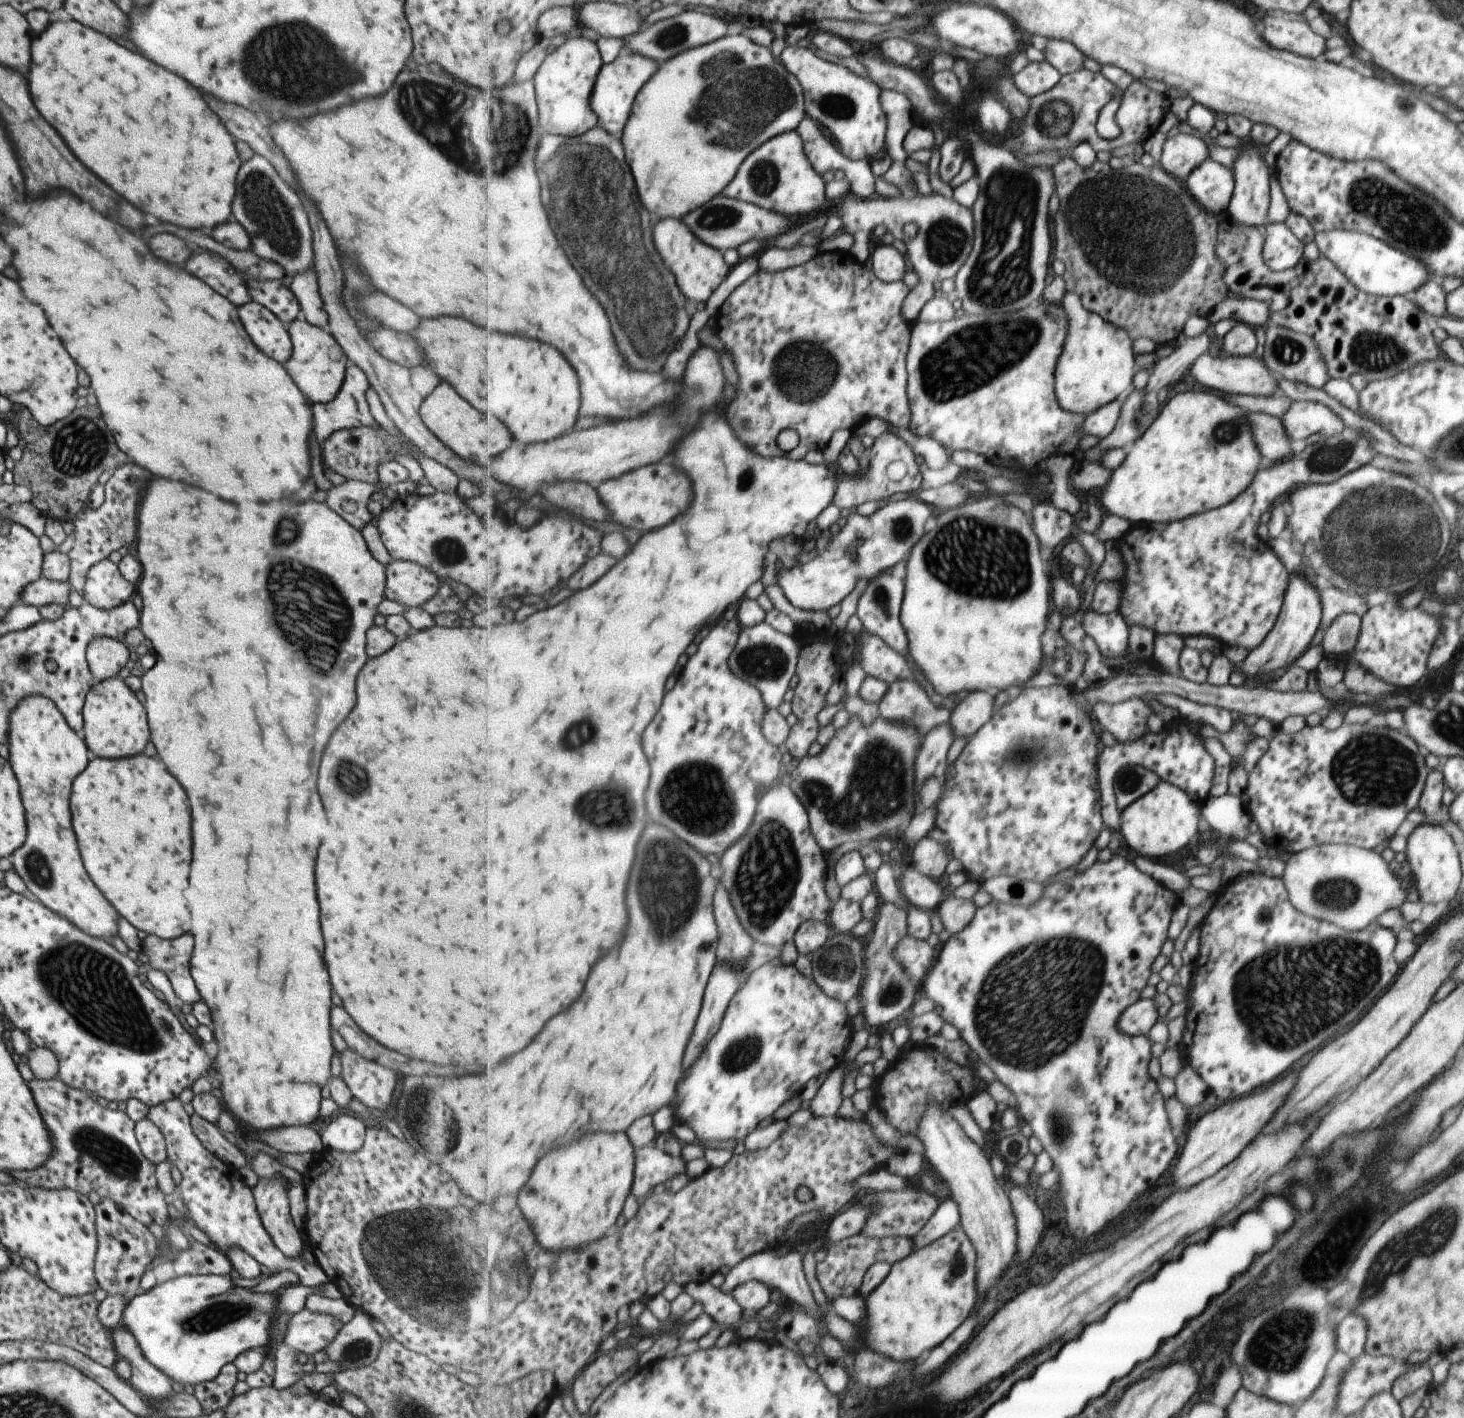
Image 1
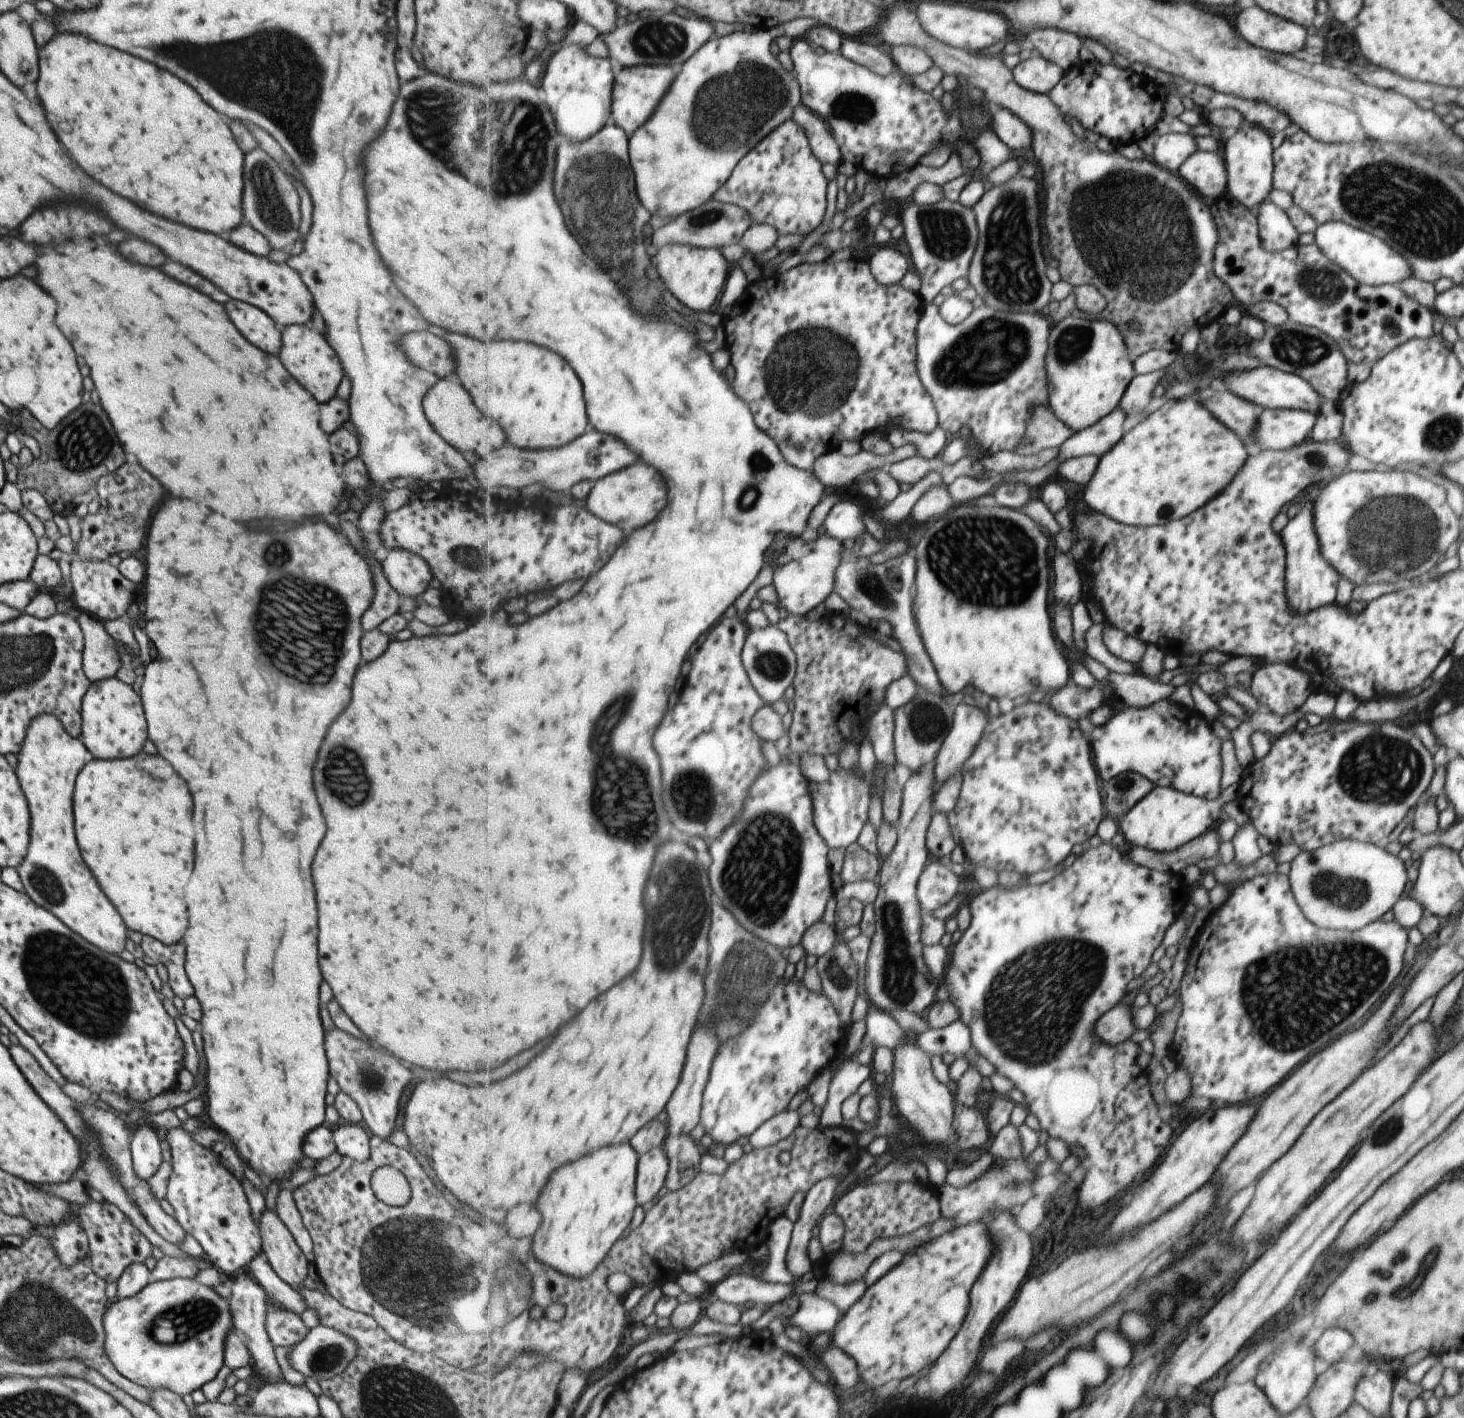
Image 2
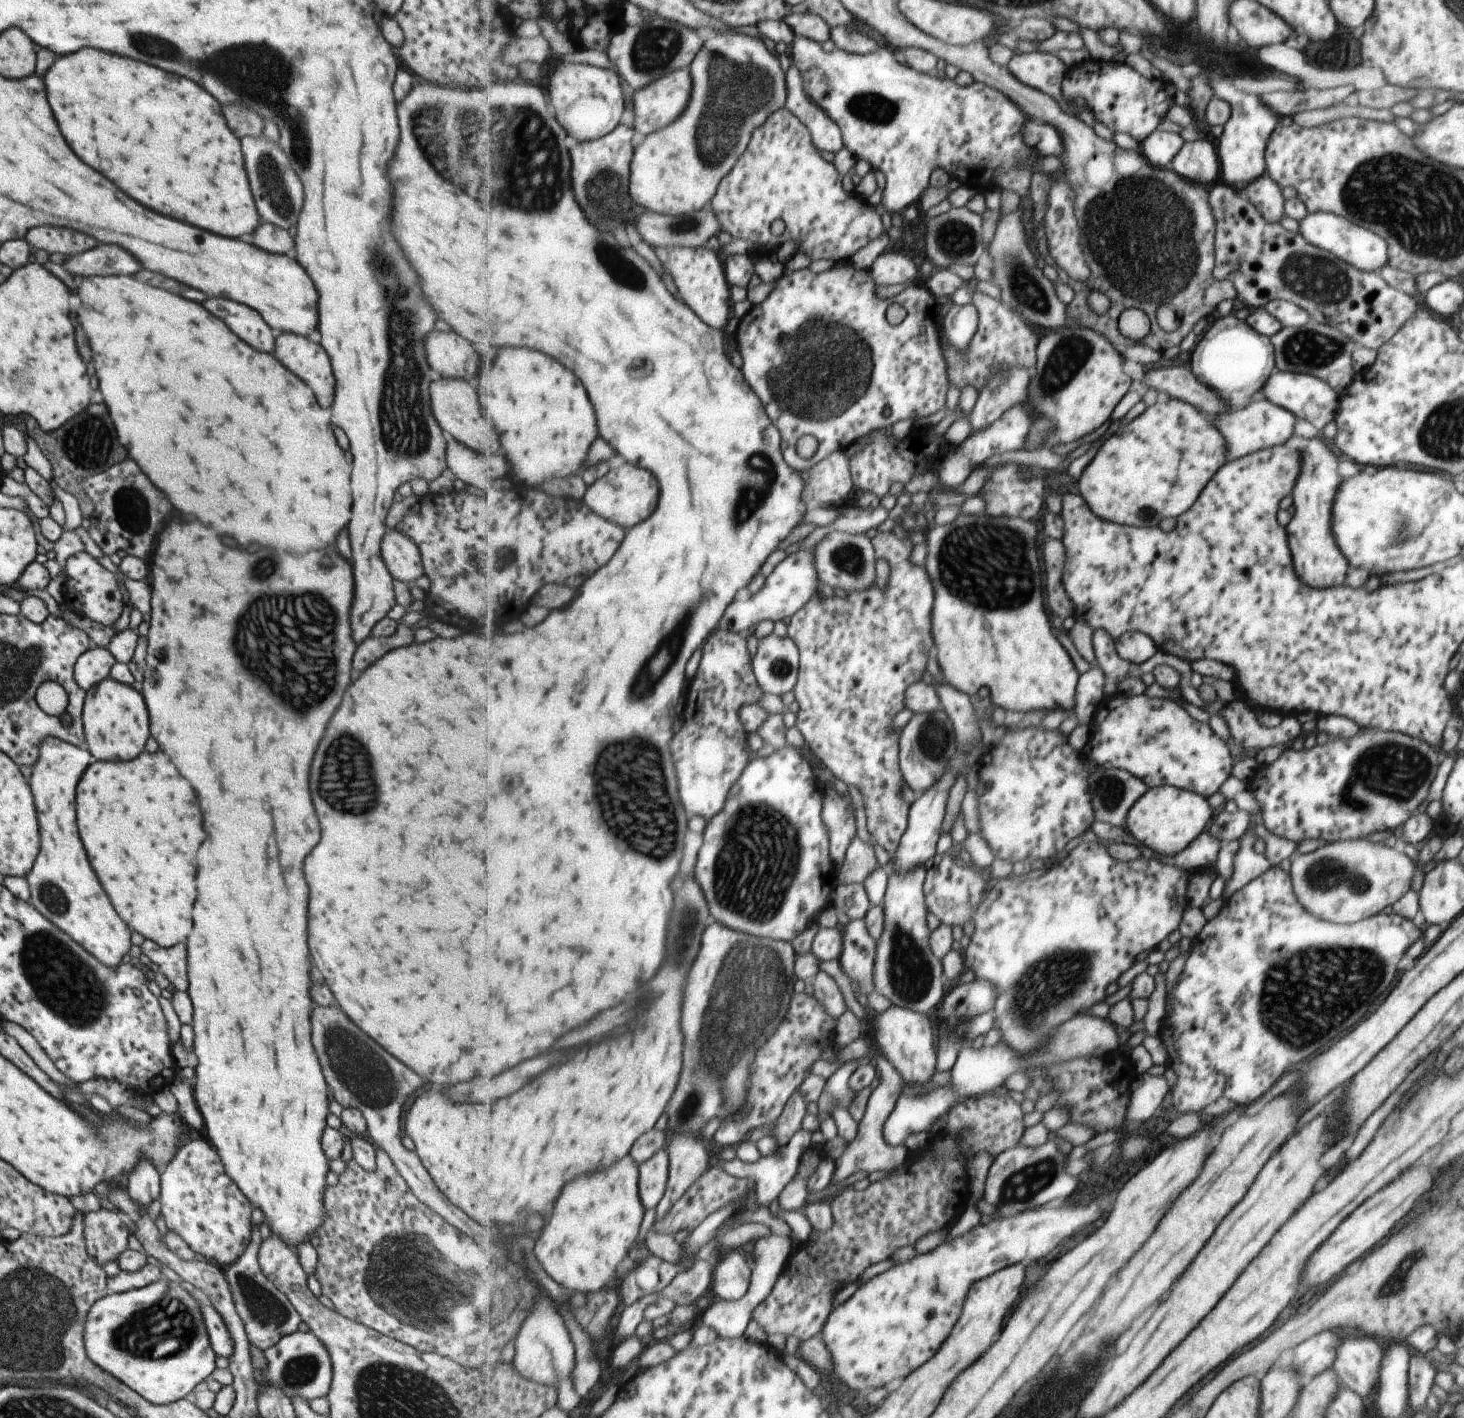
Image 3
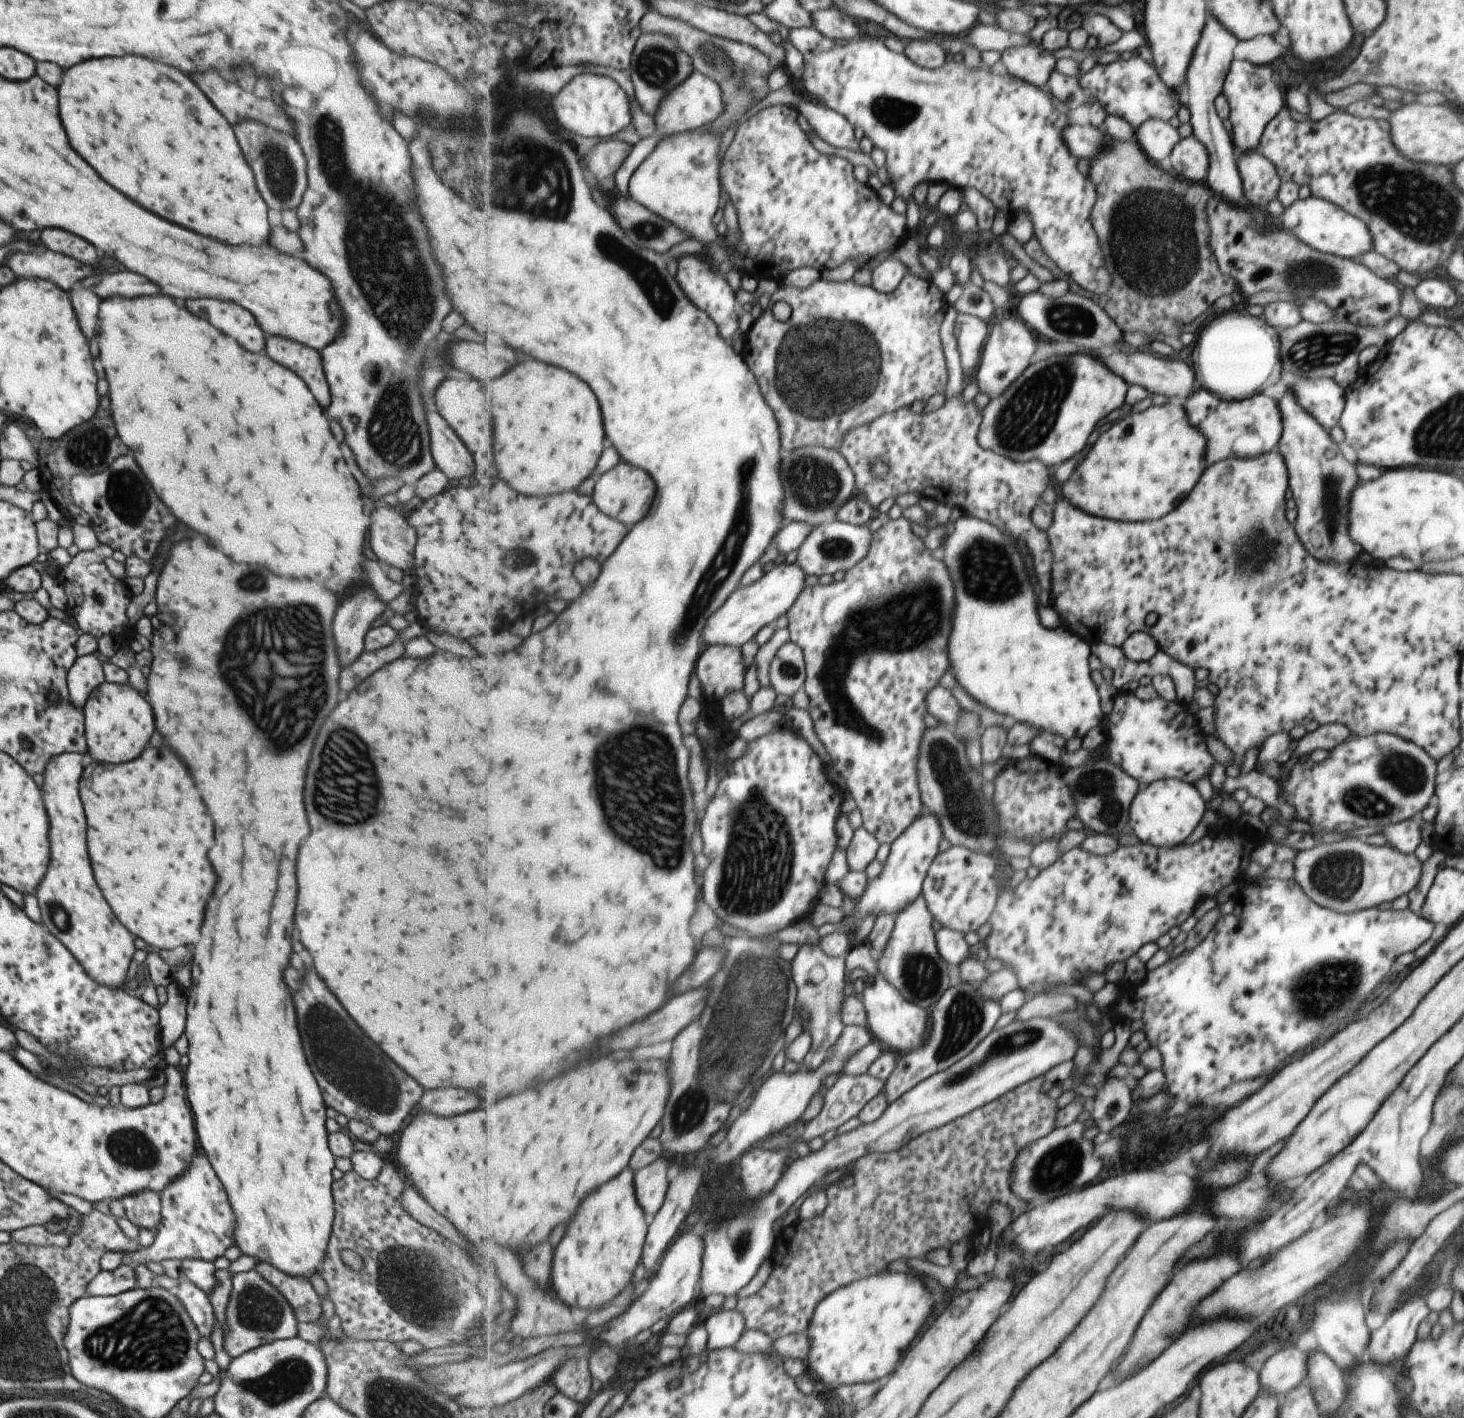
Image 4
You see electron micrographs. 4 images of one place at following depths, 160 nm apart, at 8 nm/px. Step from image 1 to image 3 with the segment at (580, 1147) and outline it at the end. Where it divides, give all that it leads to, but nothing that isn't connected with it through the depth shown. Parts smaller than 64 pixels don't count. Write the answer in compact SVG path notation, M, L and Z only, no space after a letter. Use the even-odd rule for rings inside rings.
M629 1154L625 1160L619 1160L617 1164L599 1172L583 1174L563 1188L563 1196L559 1196L559 1204L555 1204L551 1222L536 1240L534 1253L549 1276L569 1292L579 1291L587 1294L600 1291L612 1285L612 1282L619 1278L620 1271L625 1272L627 1254L639 1236L646 1210L640 1195L639 1179L640 1165Z

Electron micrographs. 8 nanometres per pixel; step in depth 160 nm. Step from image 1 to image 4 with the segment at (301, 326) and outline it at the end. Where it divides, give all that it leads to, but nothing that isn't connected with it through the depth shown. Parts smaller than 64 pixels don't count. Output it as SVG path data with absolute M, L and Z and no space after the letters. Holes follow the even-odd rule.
M267 336L265 354L277 364L295 372L307 384L309 392L315 396L319 406L325 408L329 404L329 390L327 390L325 376L321 372L321 360L313 348L307 348L303 344L285 338Z

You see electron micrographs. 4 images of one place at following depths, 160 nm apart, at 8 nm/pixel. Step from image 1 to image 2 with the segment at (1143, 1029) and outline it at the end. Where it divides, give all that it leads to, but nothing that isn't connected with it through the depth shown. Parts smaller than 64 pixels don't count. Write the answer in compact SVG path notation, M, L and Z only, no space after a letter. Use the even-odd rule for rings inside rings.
M1119 1005L1109 1012L1105 1012L1097 1022L1095 1022L1095 1034L1109 1046L1117 1046L1129 1041L1129 1038L1137 1032L1135 1020L1131 1018L1133 1014L1129 1012L1131 1005Z

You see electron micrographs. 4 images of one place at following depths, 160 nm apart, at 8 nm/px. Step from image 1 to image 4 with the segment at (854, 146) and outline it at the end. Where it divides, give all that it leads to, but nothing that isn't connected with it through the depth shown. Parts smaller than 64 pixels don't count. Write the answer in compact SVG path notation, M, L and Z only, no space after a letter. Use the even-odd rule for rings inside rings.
M803 27L798 29L790 29L790 41L800 50L804 56L802 64L804 68L803 76L800 78L805 90L815 96L817 100L821 100L830 109L839 111L847 120L851 121L854 128L862 128L865 137L870 139L872 146L880 148L886 154L885 167L890 179L890 185L895 192L895 196L899 196L905 200L909 200L909 196L913 196L913 190L921 184L926 182L941 182L944 184L951 184L949 187L957 189L977 188L979 192L983 192L985 196L989 196L991 202L997 209L1005 211L1005 216L1011 220L1015 210L1027 210L1028 216L1033 222L1033 234L1041 242L1044 251L1049 258L1053 259L1062 269L1071 276L1071 278L1083 289L1094 292L1095 294L1105 294L1111 287L1113 277L1109 270L1107 270L1106 263L1104 262L1104 255L1102 254L1102 245L1098 239L1098 233L1094 229L1094 225L1090 221L1090 216L1094 210L1095 201L1098 199L1095 185L1090 181L1090 178L1083 176L1077 170L1077 158L1069 152L1069 148L1065 146L1064 130L1067 124L1067 116L1065 116L1065 107L1060 104L1057 99L1049 94L1044 94L1043 90L1037 90L1034 85L1030 85L1025 81L1021 81L1013 77L1011 74L995 74L990 72L985 66L980 66L977 69L967 68L963 63L953 62L949 60L938 69L928 69L910 59L904 52L897 53L887 48L885 40L875 40L869 38L861 38L858 41L851 41L847 44L837 44L829 37L826 37L819 29L815 27ZM1055 100L1055 104L1053 104ZM1057 106L1061 106L1063 114L1057 112ZM1063 132L1063 138L1061 138Z

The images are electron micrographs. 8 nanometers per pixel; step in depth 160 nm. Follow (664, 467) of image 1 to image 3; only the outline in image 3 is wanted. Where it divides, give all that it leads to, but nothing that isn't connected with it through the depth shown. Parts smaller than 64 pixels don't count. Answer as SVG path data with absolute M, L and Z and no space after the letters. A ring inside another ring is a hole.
M623 464L617 468L611 468L603 478L587 488L582 500L599 516L623 528L633 528L635 524L647 520L657 510L659 482L649 470L633 464Z

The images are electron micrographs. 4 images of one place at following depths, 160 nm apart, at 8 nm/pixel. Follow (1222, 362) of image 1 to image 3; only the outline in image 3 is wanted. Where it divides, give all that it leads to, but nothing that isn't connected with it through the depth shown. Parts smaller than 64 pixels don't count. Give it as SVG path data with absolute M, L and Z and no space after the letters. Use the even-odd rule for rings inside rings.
M1274 368L1267 380L1261 385L1260 390L1263 398L1270 401L1271 404L1279 405L1294 413L1297 418L1307 420L1319 432L1337 414L1339 394L1326 381L1319 380L1313 375L1281 372L1281 370Z

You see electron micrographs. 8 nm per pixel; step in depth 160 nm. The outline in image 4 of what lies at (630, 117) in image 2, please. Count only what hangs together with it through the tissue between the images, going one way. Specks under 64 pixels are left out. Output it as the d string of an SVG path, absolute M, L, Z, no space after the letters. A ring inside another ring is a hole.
M695 71L686 81L670 90L666 98L663 98L656 115L653 116L656 124L655 134L664 137L695 130L713 122L723 111L726 111L726 101L720 84L702 72Z

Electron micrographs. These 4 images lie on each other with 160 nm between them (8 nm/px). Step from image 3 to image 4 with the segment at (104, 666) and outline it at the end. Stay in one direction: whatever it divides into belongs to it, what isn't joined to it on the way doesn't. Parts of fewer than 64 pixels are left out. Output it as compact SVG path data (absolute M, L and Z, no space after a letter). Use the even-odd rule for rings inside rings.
M95 654L77 656L66 672L66 687L73 706L81 709L91 689L104 681L102 658Z

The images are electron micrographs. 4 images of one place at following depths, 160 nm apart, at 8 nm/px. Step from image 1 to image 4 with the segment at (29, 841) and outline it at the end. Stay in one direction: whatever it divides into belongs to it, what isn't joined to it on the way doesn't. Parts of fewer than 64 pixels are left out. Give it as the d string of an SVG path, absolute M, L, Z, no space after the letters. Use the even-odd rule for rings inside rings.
M62 752L52 756L43 769L43 782L40 795L47 815L48 849L49 856L47 870L41 877L38 887L35 887L34 896L40 910L40 924L44 926L65 948L75 957L83 970L99 984L119 988L125 978L127 966L132 959L135 947L131 934L115 920L113 911L103 900L103 895L95 884L89 858L85 852L85 819L82 804L78 795L78 782L82 775L81 753Z

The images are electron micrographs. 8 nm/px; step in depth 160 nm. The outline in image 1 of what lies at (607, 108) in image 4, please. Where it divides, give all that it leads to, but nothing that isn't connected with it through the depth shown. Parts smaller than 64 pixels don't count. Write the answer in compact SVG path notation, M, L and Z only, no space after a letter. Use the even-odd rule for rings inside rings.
M581 35L573 36L552 54L547 54L533 78L538 93L539 118L545 133L581 136L599 126L599 116L591 107L591 96L603 66L605 62L596 42Z

